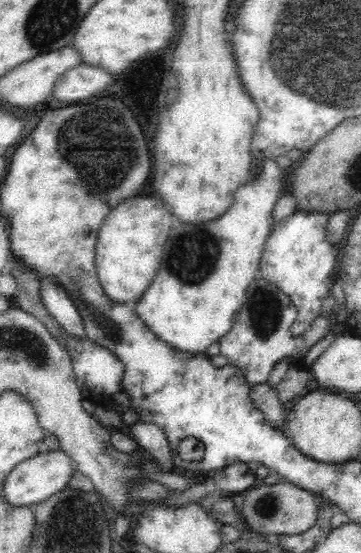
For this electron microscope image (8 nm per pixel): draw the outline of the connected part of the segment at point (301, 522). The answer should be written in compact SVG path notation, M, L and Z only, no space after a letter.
M282 481L276 484L258 483L242 492L243 518L256 531L264 534L296 535L310 529L318 520L318 503L321 498L314 492L298 487L297 484Z

